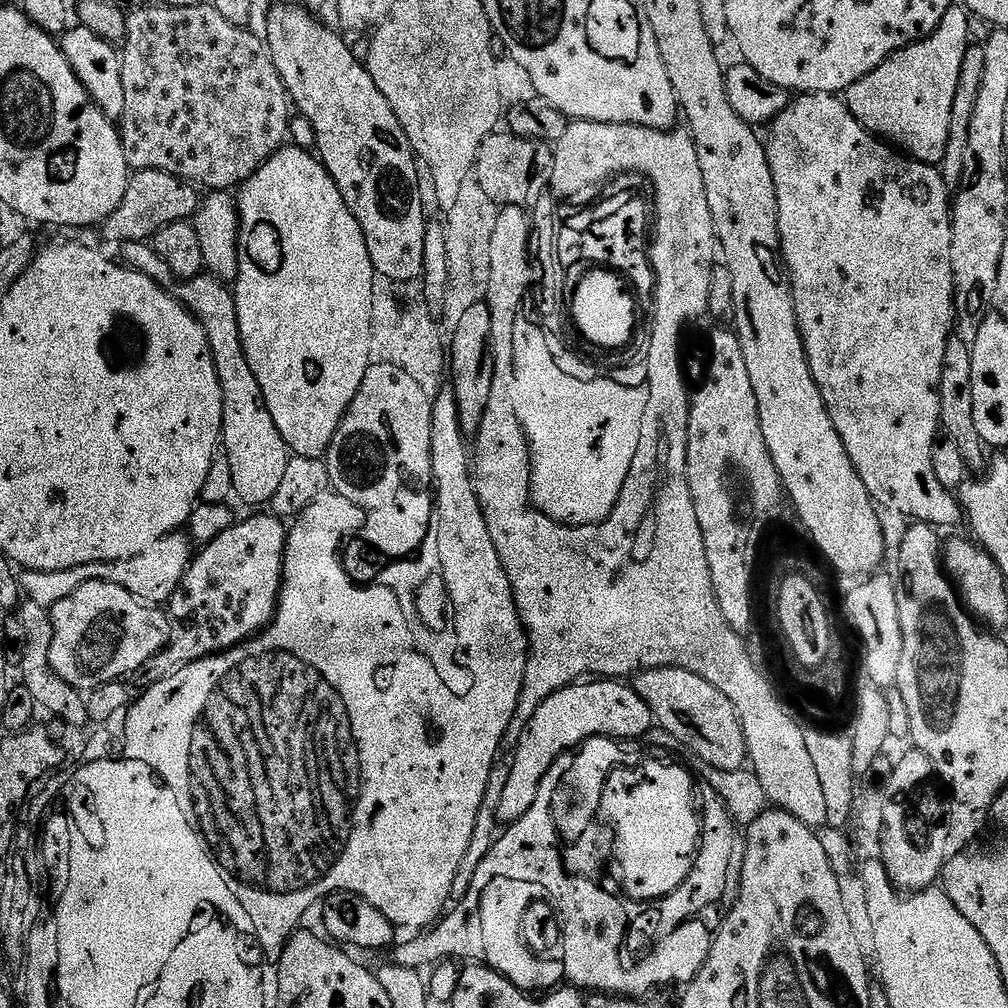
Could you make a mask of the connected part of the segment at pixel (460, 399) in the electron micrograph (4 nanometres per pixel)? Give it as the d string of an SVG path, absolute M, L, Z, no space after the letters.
M478 303L456 318L454 326L452 356L450 352L450 387L457 402L458 418L465 437L472 438L482 426L482 418L490 402L490 386L494 382L492 311L487 303Z

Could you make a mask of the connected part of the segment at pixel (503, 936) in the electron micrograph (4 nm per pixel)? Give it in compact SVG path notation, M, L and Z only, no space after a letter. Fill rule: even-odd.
M498 880L490 882L483 891L482 898L479 900L479 910L482 914L482 935L486 941L486 954L483 963L494 969L495 972L501 972L515 988L519 988L525 994L544 994L549 990L555 989L557 985L565 979L563 959L554 959L553 953L539 953L528 943L528 938L524 930L516 932L516 924L508 920L513 916L518 916L525 920L526 909L526 890L528 886L508 882L508 880ZM496 912L506 912L506 920L497 922Z

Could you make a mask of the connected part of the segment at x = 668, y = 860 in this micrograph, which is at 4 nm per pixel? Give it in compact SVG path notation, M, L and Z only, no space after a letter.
M680 764L672 772L617 768L608 777L608 818L618 826L618 850L628 874L621 889L631 901L662 898L676 890L691 871L701 837L700 816L692 816L688 802L688 781L692 778Z

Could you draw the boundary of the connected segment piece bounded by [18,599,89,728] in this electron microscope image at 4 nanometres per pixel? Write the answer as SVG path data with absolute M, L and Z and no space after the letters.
M25 599L18 609L18 618L22 622L24 631L22 645L24 661L20 664L21 670L24 671L22 687L30 690L37 709L44 711L45 708L50 715L65 720L72 728L80 728L83 724L87 725L89 718L85 697L66 682L62 682L62 678L58 678L54 666L50 666L50 642L54 642L54 622L51 611L38 606L38 602Z

